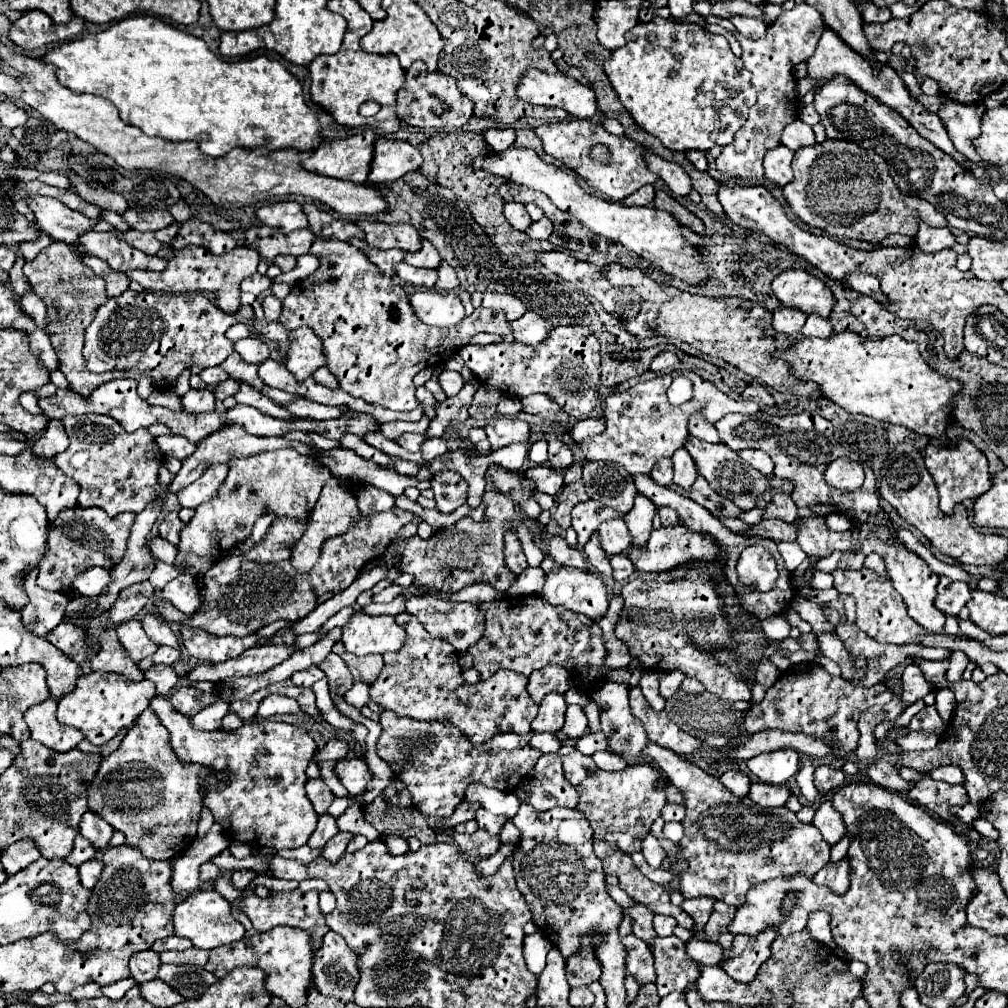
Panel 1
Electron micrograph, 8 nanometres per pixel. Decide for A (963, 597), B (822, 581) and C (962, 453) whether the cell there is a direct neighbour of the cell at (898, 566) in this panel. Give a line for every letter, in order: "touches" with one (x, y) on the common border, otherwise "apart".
A: touches (935, 597)
B: apart
C: apart

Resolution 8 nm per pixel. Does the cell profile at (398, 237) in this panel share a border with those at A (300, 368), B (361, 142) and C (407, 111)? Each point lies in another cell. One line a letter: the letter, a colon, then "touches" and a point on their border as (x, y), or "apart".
A: apart
B: apart
C: apart

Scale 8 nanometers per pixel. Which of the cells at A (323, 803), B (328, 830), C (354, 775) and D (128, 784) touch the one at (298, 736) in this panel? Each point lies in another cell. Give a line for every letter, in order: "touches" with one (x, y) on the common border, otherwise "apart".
A: touches (309, 799)
B: touches (314, 830)
C: apart
D: touches (180, 758)

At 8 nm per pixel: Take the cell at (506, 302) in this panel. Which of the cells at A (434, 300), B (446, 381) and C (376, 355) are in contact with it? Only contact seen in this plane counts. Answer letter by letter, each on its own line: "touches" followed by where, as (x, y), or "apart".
A: apart
B: apart
C: touches (497, 309)

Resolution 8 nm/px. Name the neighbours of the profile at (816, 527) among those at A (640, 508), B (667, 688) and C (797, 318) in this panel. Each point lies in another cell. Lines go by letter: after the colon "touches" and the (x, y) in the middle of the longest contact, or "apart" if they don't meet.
A: apart
B: apart
C: apart

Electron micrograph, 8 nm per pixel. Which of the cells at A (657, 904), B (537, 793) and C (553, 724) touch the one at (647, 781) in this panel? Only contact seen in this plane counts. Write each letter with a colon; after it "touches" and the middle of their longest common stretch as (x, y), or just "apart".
A: touches (618, 848)
B: touches (569, 782)
C: apart

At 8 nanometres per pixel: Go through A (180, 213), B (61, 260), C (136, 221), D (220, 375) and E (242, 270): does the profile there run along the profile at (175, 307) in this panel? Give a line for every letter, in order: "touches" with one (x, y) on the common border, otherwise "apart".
A: apart
B: touches (108, 371)
C: apart
D: touches (210, 366)
E: touches (178, 293)

